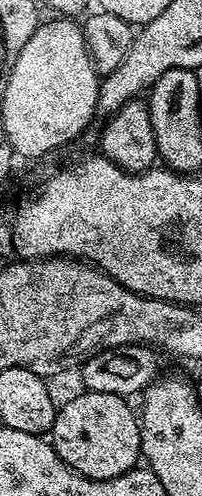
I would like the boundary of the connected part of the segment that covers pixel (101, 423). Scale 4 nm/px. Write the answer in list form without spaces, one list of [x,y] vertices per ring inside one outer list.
[[[81,390],[57,409],[51,443],[54,450],[79,474],[92,480],[115,478],[138,467],[141,454],[141,425],[128,399],[115,394]]]

